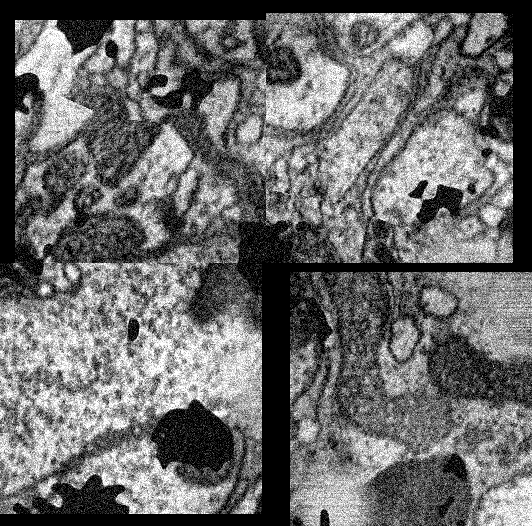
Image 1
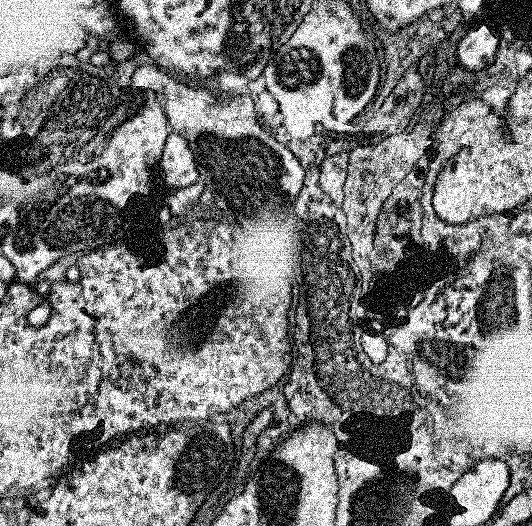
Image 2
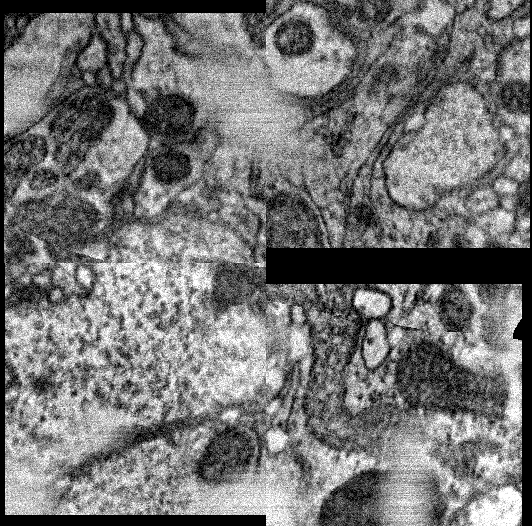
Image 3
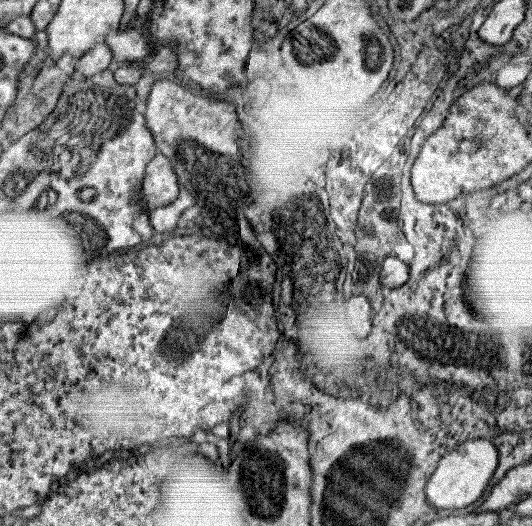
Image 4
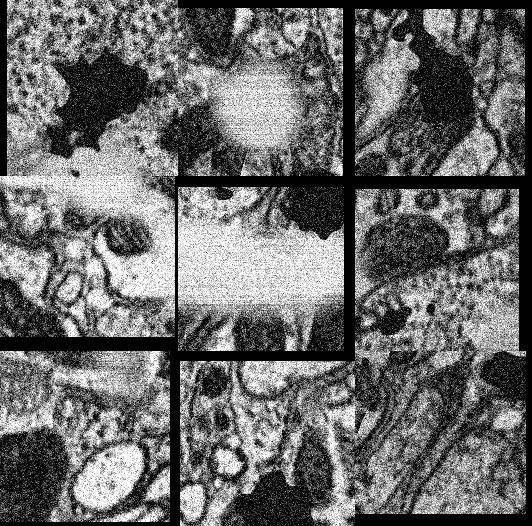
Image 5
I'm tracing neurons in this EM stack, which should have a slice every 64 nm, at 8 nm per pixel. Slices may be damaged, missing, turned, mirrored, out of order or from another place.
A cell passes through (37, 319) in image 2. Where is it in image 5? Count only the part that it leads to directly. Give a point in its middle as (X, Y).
(367, 320)

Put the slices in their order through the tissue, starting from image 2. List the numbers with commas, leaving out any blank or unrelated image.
2, 4, 5, 1, 3

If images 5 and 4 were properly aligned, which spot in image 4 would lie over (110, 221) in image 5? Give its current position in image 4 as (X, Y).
(295, 28)

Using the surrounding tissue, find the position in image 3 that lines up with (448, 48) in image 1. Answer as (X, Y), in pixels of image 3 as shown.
(463, 21)

